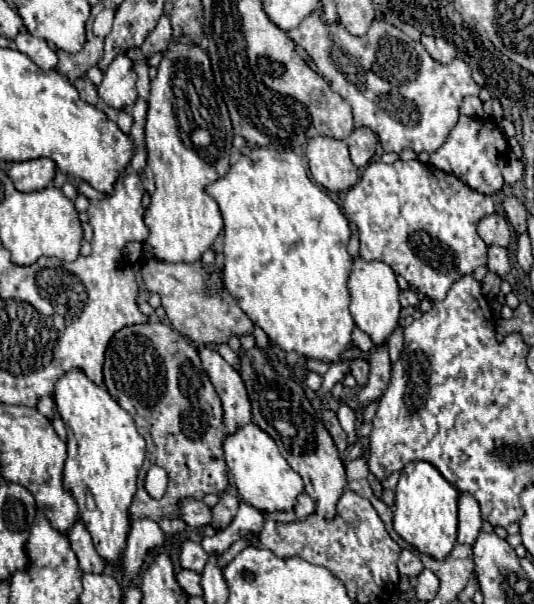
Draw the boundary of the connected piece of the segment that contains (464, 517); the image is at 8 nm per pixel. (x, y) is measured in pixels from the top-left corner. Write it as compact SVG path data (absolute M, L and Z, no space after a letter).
M462 493L458 499L458 543L472 545L480 533L482 517L478 501L472 495Z

